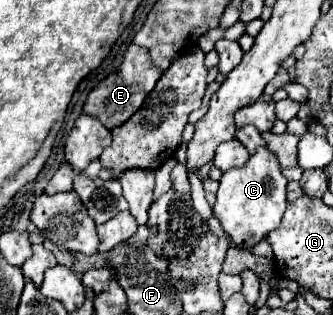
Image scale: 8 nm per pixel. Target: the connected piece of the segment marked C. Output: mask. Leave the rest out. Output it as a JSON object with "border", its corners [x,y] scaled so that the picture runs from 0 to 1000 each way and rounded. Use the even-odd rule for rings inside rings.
{"border":[[[781,463],[781,476],[769,476],[727,533],[697,533],[667,552],[643,686],[661,698],[673,737],[709,781],[763,787],[811,730],[841,717],[859,667],[859,584],[865,571],[847,559],[829,489],[817,495],[799,463]]]}

